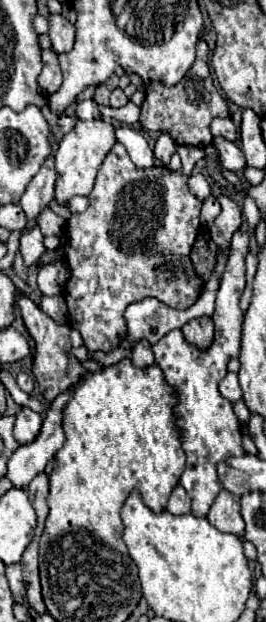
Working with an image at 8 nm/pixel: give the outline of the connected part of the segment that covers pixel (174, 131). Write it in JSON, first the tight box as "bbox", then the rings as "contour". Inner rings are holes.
{"bbox":[141,40,229,146],"contour":[[[203,40],[197,42],[197,60],[191,66],[191,70],[175,84],[175,86],[165,86],[159,82],[149,82],[145,88],[145,100],[141,104],[141,126],[147,132],[169,132],[169,136],[179,144],[179,146],[207,146],[211,142],[211,132],[209,124],[213,118],[229,116],[229,106],[227,100],[215,90],[209,64],[207,64],[207,54],[209,48]]]}

